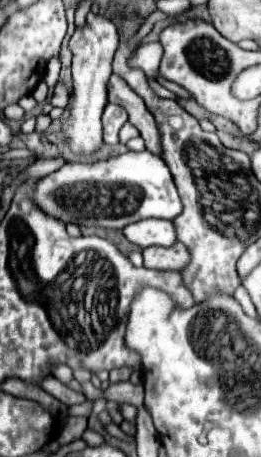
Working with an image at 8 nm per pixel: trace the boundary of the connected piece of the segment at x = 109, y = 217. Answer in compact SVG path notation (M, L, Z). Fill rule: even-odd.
M127 151L95 163L65 163L59 171L35 183L33 201L49 217L63 223L105 229L123 229L147 217L175 219L183 209L165 161L147 151Z

